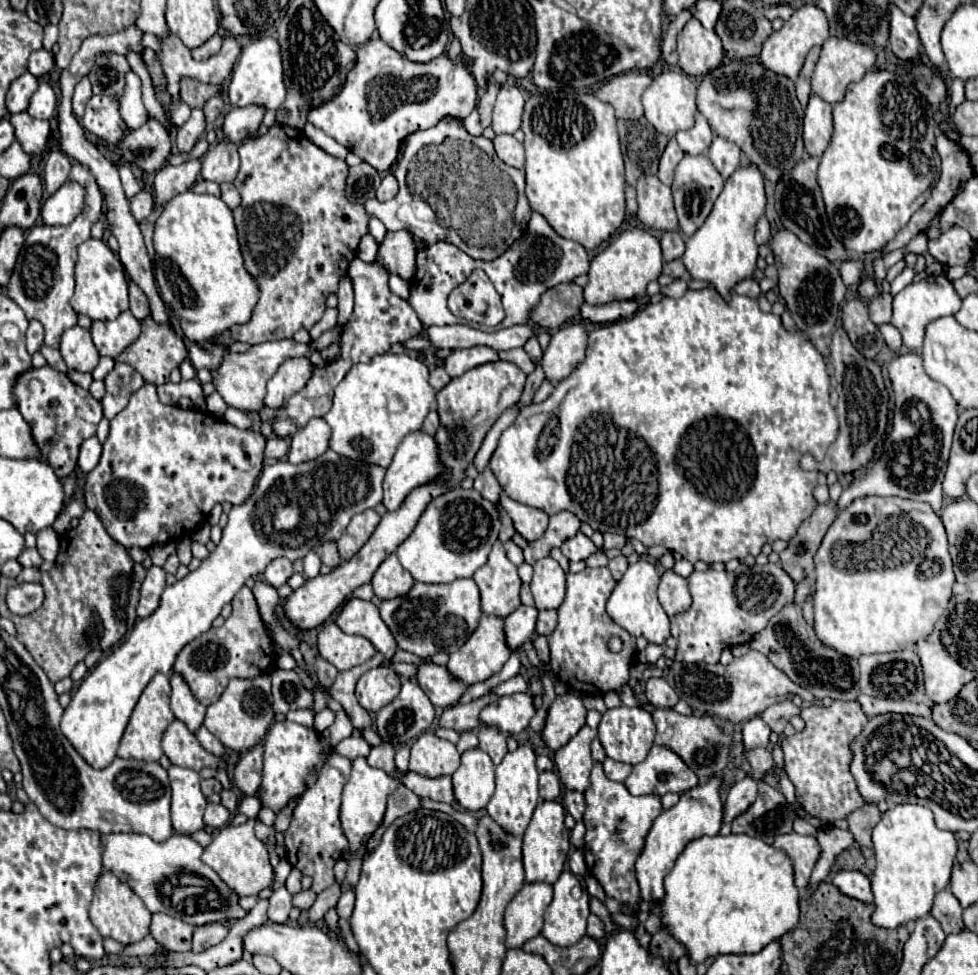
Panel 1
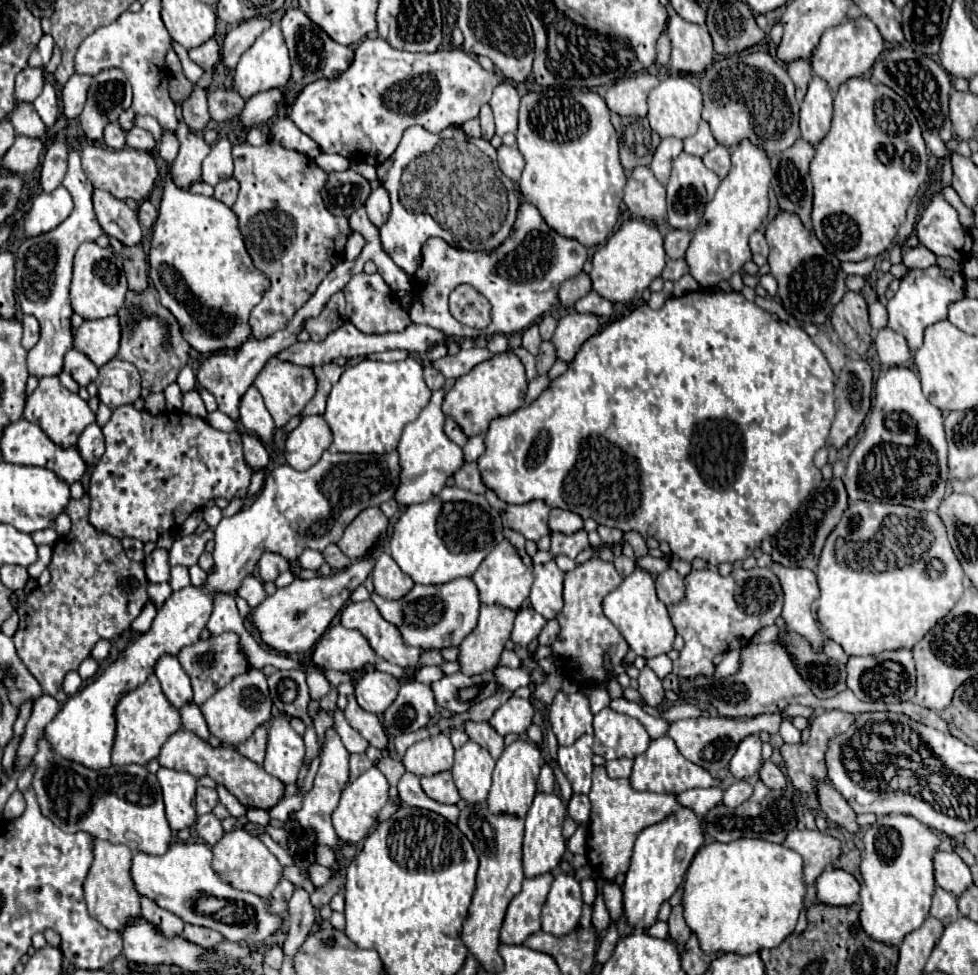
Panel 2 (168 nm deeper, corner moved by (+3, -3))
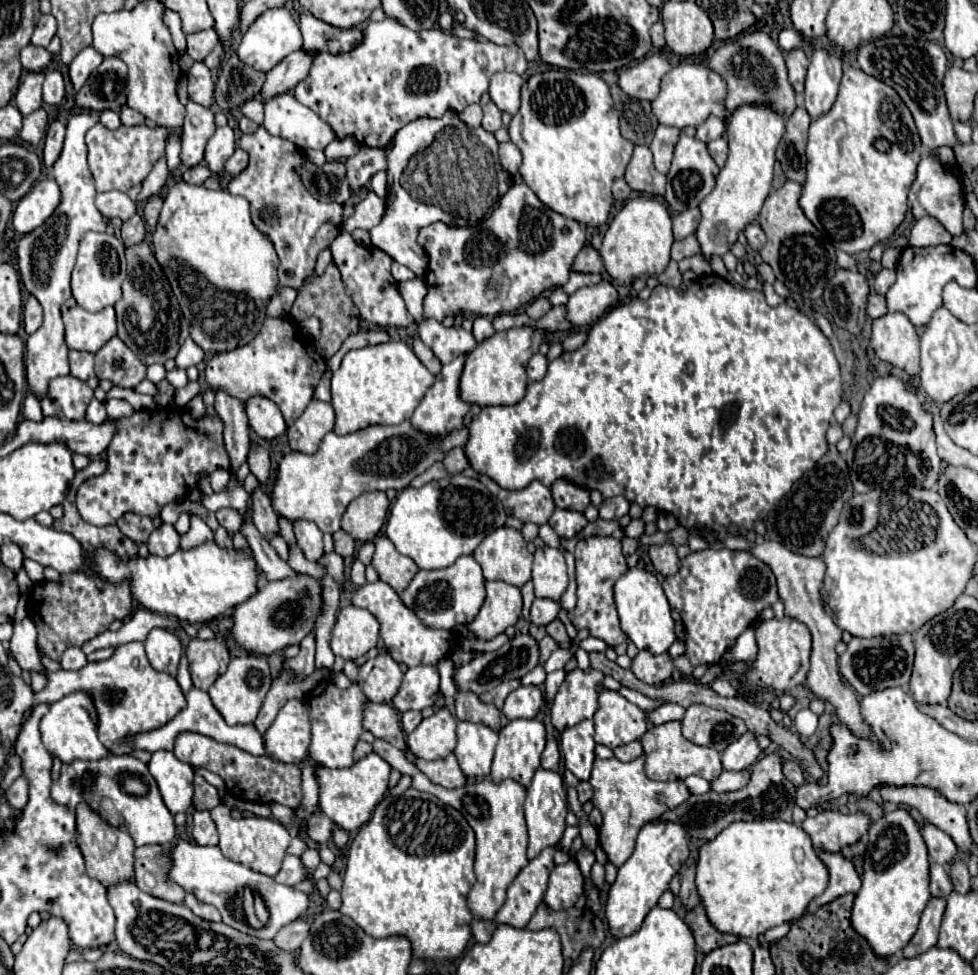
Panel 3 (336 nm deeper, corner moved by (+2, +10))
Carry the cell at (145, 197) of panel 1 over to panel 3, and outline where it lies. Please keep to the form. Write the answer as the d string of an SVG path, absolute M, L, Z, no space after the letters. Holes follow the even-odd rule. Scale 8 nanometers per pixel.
M153 195L147 199L145 207L143 207L143 219L147 221L147 225L153 229L155 223L157 223L157 217L159 217L159 211L161 211L161 205L163 205L163 199L159 195Z

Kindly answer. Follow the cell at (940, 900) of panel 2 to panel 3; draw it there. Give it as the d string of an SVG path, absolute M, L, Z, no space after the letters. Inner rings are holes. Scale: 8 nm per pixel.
M931 863L931 895L947 899L953 893L953 883L945 867Z

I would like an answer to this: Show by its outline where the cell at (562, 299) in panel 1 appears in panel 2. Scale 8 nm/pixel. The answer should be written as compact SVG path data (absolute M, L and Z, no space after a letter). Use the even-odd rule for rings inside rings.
M580 272L578 276L566 280L562 286L560 286L560 306L564 308L570 308L578 298L586 296L588 292L592 290L592 282L590 282L590 276L586 272Z

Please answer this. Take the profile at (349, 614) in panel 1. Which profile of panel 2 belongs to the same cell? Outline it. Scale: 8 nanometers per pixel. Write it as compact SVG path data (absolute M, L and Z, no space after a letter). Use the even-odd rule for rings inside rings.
M372 600L348 604L342 610L342 624L346 628L360 630L380 658L400 668L412 670L412 676L408 676L408 680L412 680L414 674L420 670L420 656L424 648L404 644L400 630L382 618Z

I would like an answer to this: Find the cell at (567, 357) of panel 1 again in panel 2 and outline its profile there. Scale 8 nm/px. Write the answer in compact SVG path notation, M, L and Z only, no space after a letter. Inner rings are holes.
M570 312L564 314L556 326L554 332L554 346L558 350L558 358L572 362L578 348L598 332L600 322L596 314L578 314L578 312Z

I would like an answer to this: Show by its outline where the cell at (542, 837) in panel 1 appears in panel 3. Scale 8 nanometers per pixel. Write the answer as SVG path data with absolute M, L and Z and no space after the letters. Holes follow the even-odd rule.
M537 769L531 787L527 787L527 801L525 801L525 821L529 829L529 849L527 857L535 859L543 849L557 847L563 831L565 831L565 815L567 815L567 791L563 785L563 777L555 771Z

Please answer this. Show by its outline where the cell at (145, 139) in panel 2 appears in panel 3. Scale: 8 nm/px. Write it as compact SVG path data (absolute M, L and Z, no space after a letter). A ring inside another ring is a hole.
M123 107L121 109L121 123L123 125L143 125L145 123L145 117L139 111L133 111L129 107Z

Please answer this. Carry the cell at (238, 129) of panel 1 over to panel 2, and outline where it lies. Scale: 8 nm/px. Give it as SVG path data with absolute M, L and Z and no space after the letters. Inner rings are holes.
M266 90L266 94L254 94L254 98L248 98L240 114L240 124L244 128L250 128L268 122L278 114L280 100L282 100L282 90Z

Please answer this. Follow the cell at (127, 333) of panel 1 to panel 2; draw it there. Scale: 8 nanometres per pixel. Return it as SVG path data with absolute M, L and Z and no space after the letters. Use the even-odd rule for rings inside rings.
M110 316L110 318L102 318L102 320L84 320L84 324L74 330L74 348L82 354L86 354L98 368L104 366L106 362L110 362L120 346L120 322L118 316Z

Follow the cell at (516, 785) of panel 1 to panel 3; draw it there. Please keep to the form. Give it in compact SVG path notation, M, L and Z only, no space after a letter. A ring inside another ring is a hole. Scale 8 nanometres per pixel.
M513 719L507 727L499 731L499 743L493 757L491 781L501 783L505 779L513 779L523 787L529 787L535 771L539 769L539 759L545 747L545 727L539 719Z

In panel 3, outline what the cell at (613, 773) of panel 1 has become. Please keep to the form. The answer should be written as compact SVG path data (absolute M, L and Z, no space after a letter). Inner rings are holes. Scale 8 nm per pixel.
M633 741L633 743L627 743L627 745L615 747L613 753L615 753L615 757L619 761L633 761L633 759L637 759L643 753L643 749L641 749L641 743L639 741Z

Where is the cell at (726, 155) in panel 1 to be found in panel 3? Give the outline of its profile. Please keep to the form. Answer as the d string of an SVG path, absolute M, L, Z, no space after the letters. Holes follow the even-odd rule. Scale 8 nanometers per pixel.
M721 137L721 139L709 141L707 147L709 147L709 153L711 153L711 157L715 159L715 163L717 163L719 167L723 167L725 161L727 161L727 151L729 151L729 149L727 149L727 139Z

